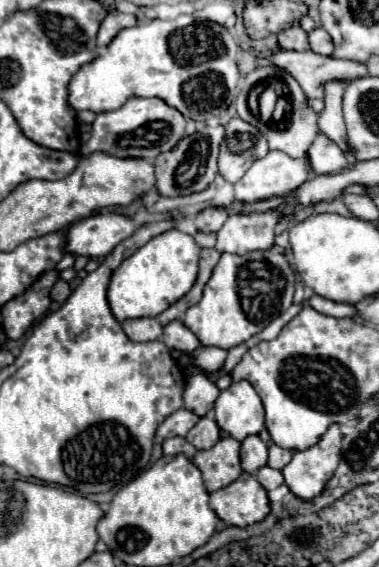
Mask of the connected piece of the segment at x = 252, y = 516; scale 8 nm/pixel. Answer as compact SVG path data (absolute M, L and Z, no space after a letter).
M244 472L232 484L210 494L210 508L226 524L246 528L268 516L270 500L256 476Z

